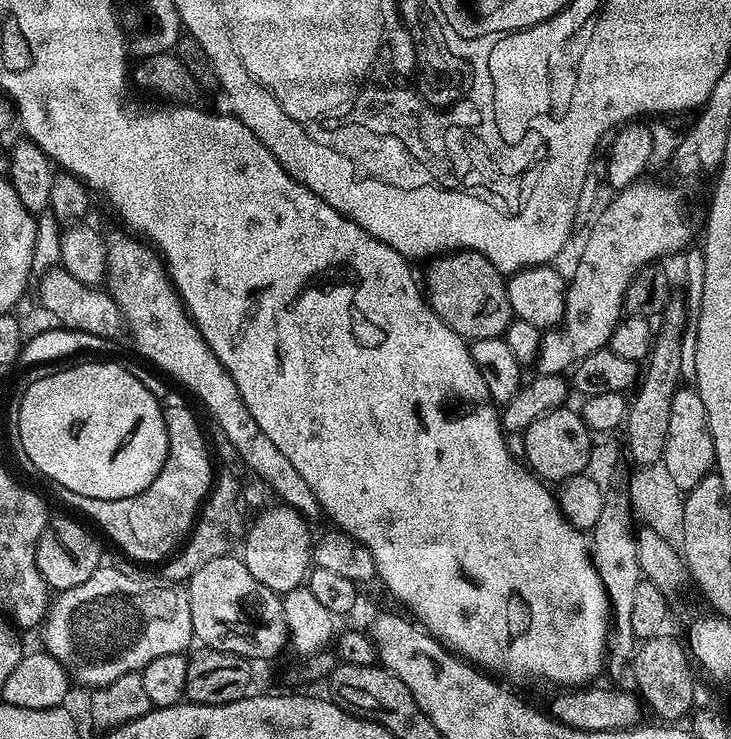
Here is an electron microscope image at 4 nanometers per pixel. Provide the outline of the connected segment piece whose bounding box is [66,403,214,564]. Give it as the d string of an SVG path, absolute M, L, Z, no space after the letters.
M185 403L164 409L168 453L162 470L154 482L146 486L146 490L117 500L95 500L86 498L86 494L67 493L69 506L81 508L89 516L87 519L97 529L100 527L132 560L141 560L144 564L152 564L155 560L167 561L191 533L192 525L214 483L208 444L190 408Z

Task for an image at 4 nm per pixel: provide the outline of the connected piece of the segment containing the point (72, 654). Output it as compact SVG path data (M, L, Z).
M107 566L96 568L82 586L59 593L51 601L42 631L46 651L87 686L114 682L114 678L122 678L127 672L140 672L154 662L154 658L162 658L162 654L187 653L194 644L187 587L171 580L161 580L156 574L135 576L132 572Z

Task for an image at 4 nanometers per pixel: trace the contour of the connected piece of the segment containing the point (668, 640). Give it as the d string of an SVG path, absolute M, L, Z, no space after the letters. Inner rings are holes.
M671 634L655 636L649 640L643 641L637 647L635 656L630 663L630 675L636 679L634 685L635 691L642 697L643 703L652 707L653 717L659 718L664 722L680 722L684 715L687 717L693 711L692 703L696 700L696 676L692 673L694 669L693 661L690 659L690 653L683 643L680 644Z

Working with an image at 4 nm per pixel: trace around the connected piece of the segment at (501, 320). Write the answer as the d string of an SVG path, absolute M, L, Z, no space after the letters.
M457 250L437 255L429 264L432 265L428 268L428 288L426 284L428 305L434 310L434 314L438 314L438 318L442 318L442 322L446 322L446 326L454 330L454 334L469 342L503 336L514 317L505 273L498 271L494 262L490 262L490 258L477 252Z

